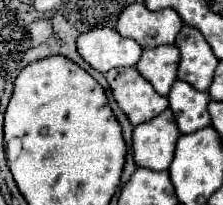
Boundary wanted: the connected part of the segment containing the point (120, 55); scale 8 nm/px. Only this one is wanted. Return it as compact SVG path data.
M95 27L79 35L77 51L95 71L107 73L115 67L135 67L143 49L139 43L121 37L115 29Z

